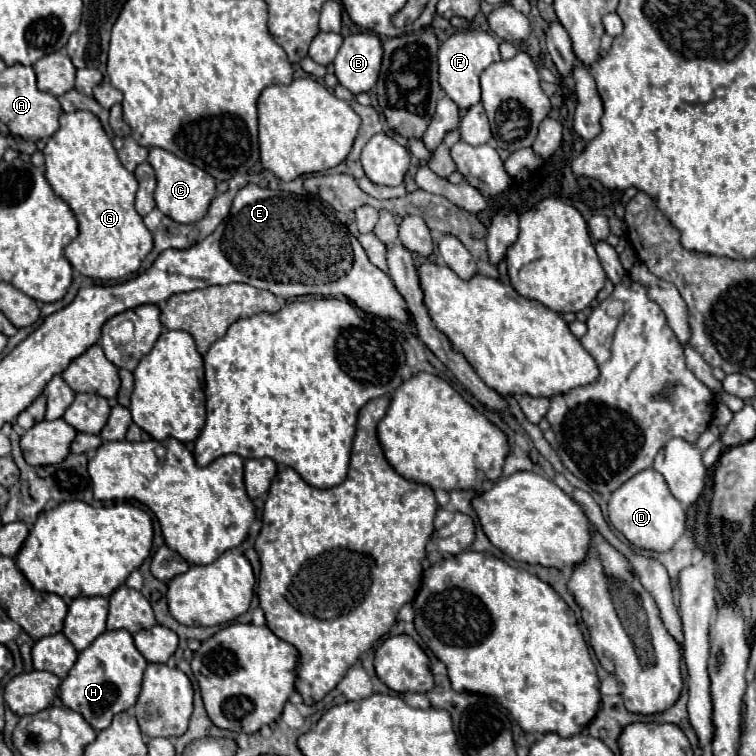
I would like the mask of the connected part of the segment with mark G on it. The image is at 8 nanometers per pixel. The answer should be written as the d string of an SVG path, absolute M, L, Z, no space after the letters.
M91 111L61 113L59 123L61 127L47 141L43 155L45 155L45 179L49 181L55 195L71 207L79 223L79 235L65 247L65 257L69 259L73 269L77 269L81 275L87 275L91 279L113 281L113 279L129 277L139 269L141 261L153 247L153 237L133 207L135 193L137 193L137 179L121 165L111 139L107 137L103 125Z

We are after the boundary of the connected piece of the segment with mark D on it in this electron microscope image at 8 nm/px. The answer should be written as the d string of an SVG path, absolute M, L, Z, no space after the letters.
M645 469L643 473L637 473L631 477L631 481L623 483L609 499L609 521L611 525L621 531L627 541L639 549L647 551L671 551L677 539L685 531L685 509L681 507L675 497L671 497L671 491L667 489L667 483L655 469Z

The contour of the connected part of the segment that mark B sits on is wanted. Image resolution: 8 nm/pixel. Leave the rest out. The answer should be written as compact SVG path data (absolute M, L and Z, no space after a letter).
M357 33L345 37L333 65L335 75L351 93L365 93L375 87L381 69L381 41L371 33Z

